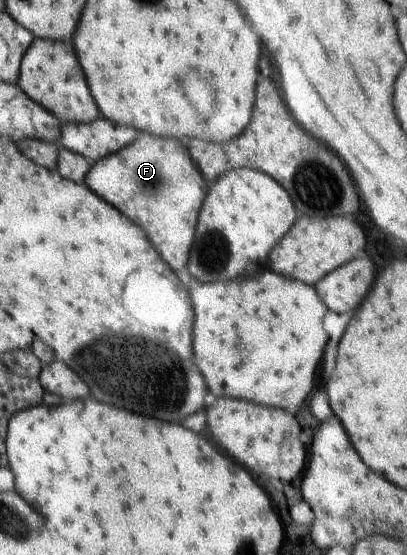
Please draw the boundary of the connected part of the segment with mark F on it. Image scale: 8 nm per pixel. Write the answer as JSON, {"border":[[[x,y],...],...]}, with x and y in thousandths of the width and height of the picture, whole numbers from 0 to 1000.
{"border":[[[342,240],[329,258],[224,295],[206,328],[246,359],[290,377],[305,391],[354,416],[369,438],[398,459],[403,474],[413,474],[432,492],[457,485],[477,438],[486,384],[506,359],[511,330],[501,326],[491,308],[472,294],[467,277],[442,261],[437,250],[398,250],[366,240]]]}

